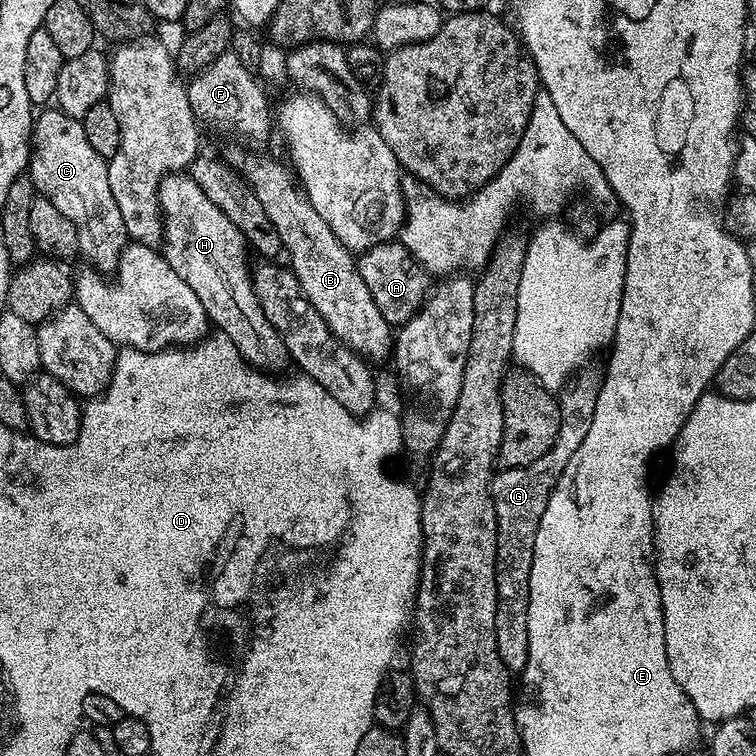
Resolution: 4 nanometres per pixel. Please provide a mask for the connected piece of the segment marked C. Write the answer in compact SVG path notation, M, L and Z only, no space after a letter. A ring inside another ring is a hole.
M55 106L44 111L48 110L34 120L27 175L31 176L37 193L54 202L54 206L74 222L79 255L84 255L88 259L85 261L101 273L115 273L129 238L122 222L122 210L118 210L118 202L114 202L114 193L110 190L108 160L86 142L86 130L77 117Z

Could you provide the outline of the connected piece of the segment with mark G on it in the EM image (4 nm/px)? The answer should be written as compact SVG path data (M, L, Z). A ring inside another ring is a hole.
M580 374L559 393L560 429L558 438L538 462L530 462L525 468L504 468L492 478L492 497L498 522L498 554L496 555L496 641L502 662L513 674L523 673L528 661L528 591L530 590L530 566L534 558L534 534L538 534L538 522L550 502L550 494L566 470L566 462L582 446L586 430L594 418L596 396L600 393L601 381Z

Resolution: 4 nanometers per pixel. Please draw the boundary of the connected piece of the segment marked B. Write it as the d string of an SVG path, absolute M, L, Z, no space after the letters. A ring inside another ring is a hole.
M250 156L244 162L243 175L258 202L262 202L262 210L266 210L270 222L274 222L278 238L282 238L286 256L288 252L287 263L300 283L299 291L349 350L372 362L383 356L391 357L393 325L388 324L386 318L382 318L382 310L374 306L374 298L370 298L370 290L366 290L366 282L362 282L362 274L356 269L357 257L336 237L334 230L326 226L322 214L314 210L307 194L285 168L272 156Z

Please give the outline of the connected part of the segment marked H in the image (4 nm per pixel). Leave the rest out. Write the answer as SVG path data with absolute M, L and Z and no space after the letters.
M173 174L160 181L160 210L164 213L164 260L174 270L174 274L178 274L178 278L182 278L182 282L186 282L186 286L190 286L190 290L198 294L198 302L202 302L209 321L228 335L229 345L237 348L252 367L261 370L282 367L286 363L283 338L267 320L256 297L250 264L248 268L248 260L244 257L244 235L240 233L238 226L234 226L234 222L230 222L230 218L226 218L226 214L222 214L222 210L218 210L218 206L214 206L214 202L210 202L206 194L202 194L198 182L194 182L188 174Z

